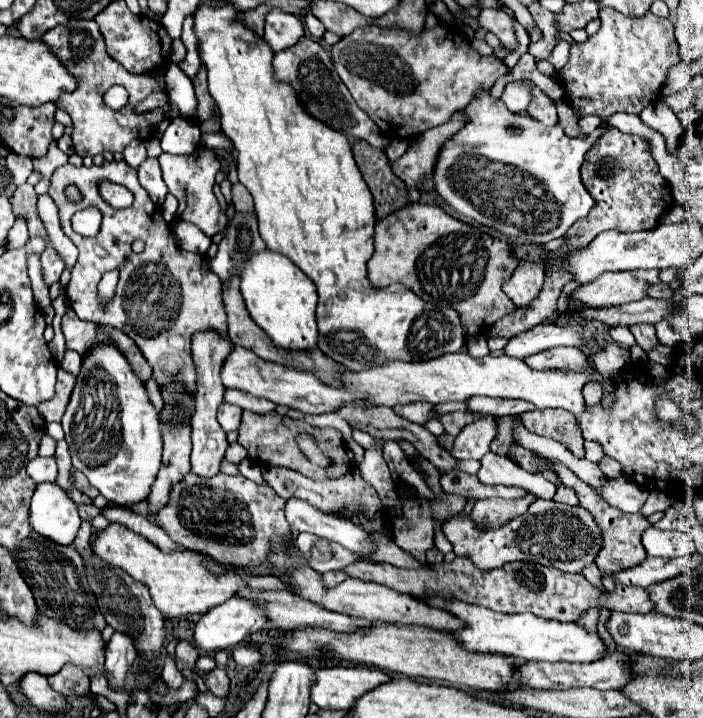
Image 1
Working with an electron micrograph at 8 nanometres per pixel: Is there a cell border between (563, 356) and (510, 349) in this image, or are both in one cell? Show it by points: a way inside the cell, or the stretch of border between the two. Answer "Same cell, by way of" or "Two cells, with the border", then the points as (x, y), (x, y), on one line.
Two cells, with the border (524, 360), (527, 356), (531, 356), (531, 354), (537, 354), (537, 352), (559, 346), (581, 349)

